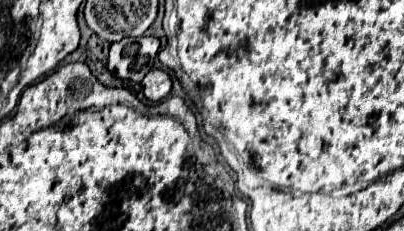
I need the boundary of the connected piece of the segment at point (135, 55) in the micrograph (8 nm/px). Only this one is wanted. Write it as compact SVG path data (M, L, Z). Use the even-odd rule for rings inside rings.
M155 36L113 42L109 50L107 68L121 80L141 82L145 74L153 68L153 62L159 54L159 46L161 42Z

